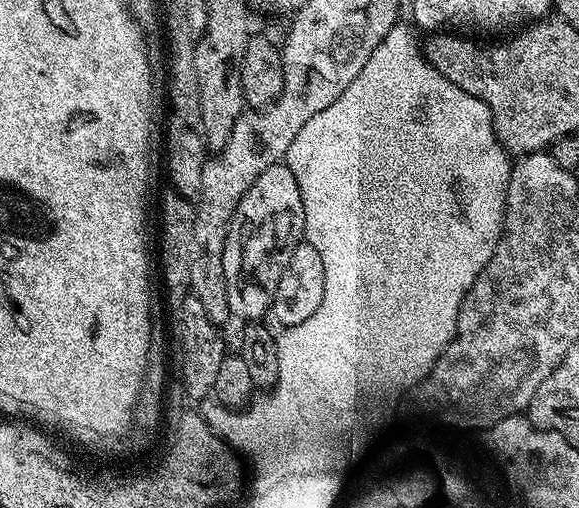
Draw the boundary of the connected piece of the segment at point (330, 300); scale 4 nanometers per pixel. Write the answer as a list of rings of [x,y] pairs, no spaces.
[[[396,24],[387,33],[385,40],[381,40],[381,44],[377,44],[377,48],[373,48],[373,56],[369,56],[369,60],[365,60],[365,68],[361,68],[361,72],[357,72],[353,84],[349,84],[349,88],[345,88],[345,92],[341,92],[341,96],[337,96],[337,100],[333,100],[333,104],[329,104],[329,108],[325,108],[321,112],[314,114],[305,124],[305,128],[301,128],[301,132],[297,132],[297,140],[293,140],[293,144],[287,149],[285,164],[293,172],[293,180],[297,180],[297,188],[301,188],[301,204],[305,212],[303,237],[306,242],[313,244],[313,248],[317,248],[317,253],[321,256],[321,264],[325,268],[325,296],[321,296],[321,308],[317,308],[317,312],[313,312],[313,316],[309,316],[309,320],[304,320],[302,324],[297,324],[296,326],[288,326],[282,331],[283,335],[281,333],[278,335],[277,380],[274,386],[270,387],[266,392],[256,393],[246,405],[236,409],[234,412],[228,409],[228,407],[218,404],[212,404],[212,406],[205,408],[202,407],[201,410],[203,419],[206,420],[207,426],[213,433],[219,435],[232,451],[238,452],[240,455],[242,455],[241,453],[248,454],[259,466],[271,466],[274,462],[288,462],[292,466],[290,469],[295,472],[339,472],[342,471],[342,466],[349,465],[374,440],[375,433],[382,428],[383,421],[387,418],[387,409],[391,406],[391,397],[399,393],[402,395],[408,388],[422,382],[426,378],[427,373],[433,368],[433,364],[437,364],[437,360],[443,355],[445,348],[454,340],[455,329],[459,323],[461,304],[465,300],[469,288],[473,288],[473,284],[481,276],[485,264],[489,264],[489,260],[493,256],[493,252],[503,235],[503,217],[505,216],[507,189],[509,188],[509,176],[511,175],[513,162],[509,157],[508,151],[503,149],[502,144],[499,143],[497,136],[493,132],[491,110],[480,98],[473,96],[469,92],[465,92],[461,88],[457,88],[457,84],[453,84],[453,80],[449,80],[437,68],[433,68],[425,57],[425,50],[421,42],[415,39],[416,31],[410,25],[408,25],[409,27],[403,25]]]

